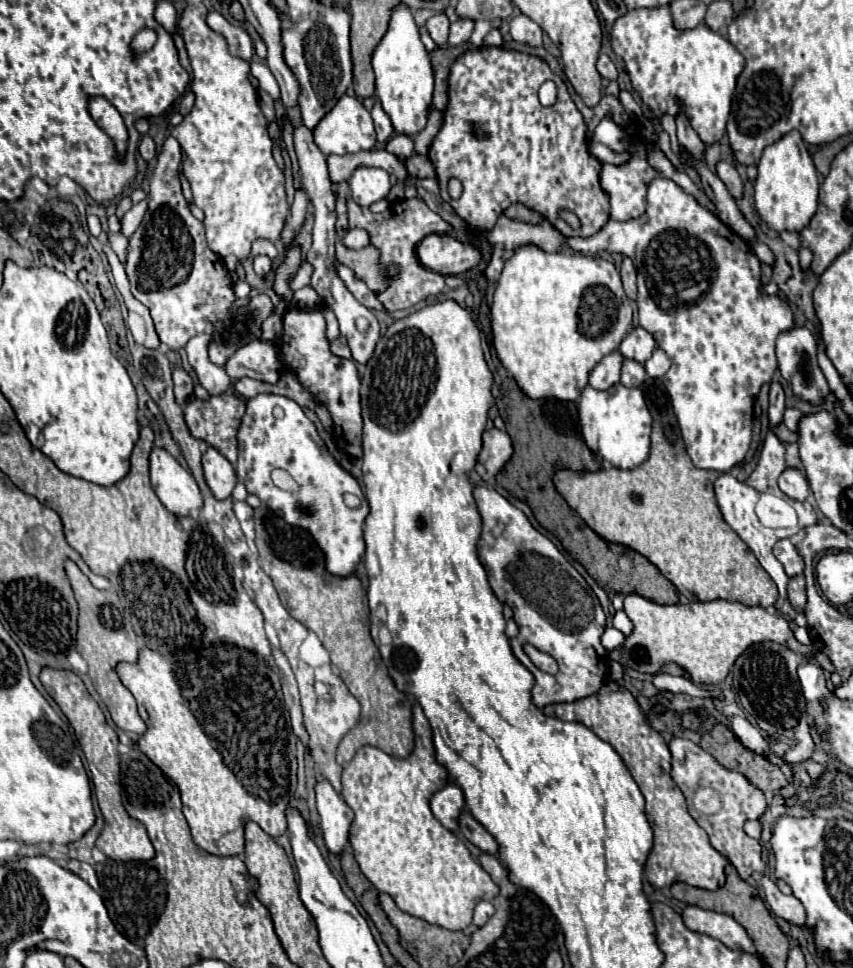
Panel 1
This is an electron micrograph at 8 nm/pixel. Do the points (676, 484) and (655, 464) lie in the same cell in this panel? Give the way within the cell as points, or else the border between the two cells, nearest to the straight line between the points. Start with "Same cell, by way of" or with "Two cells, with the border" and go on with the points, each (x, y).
Same cell, by way of (670, 470)

